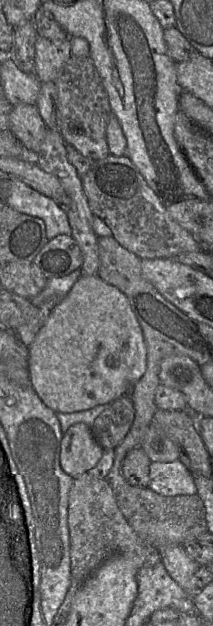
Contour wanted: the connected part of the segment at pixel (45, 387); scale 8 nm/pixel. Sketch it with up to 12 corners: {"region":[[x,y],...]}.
{"region":[[81,275],[29,347],[56,413],[130,395],[147,347],[127,297]]}

